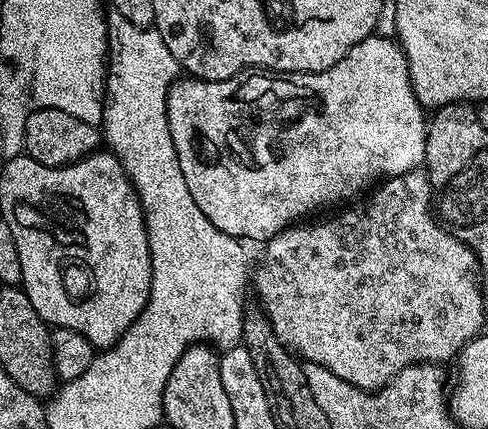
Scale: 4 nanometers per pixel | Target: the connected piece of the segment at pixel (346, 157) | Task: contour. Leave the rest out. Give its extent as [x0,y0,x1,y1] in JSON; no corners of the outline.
[167,36,428,240]

